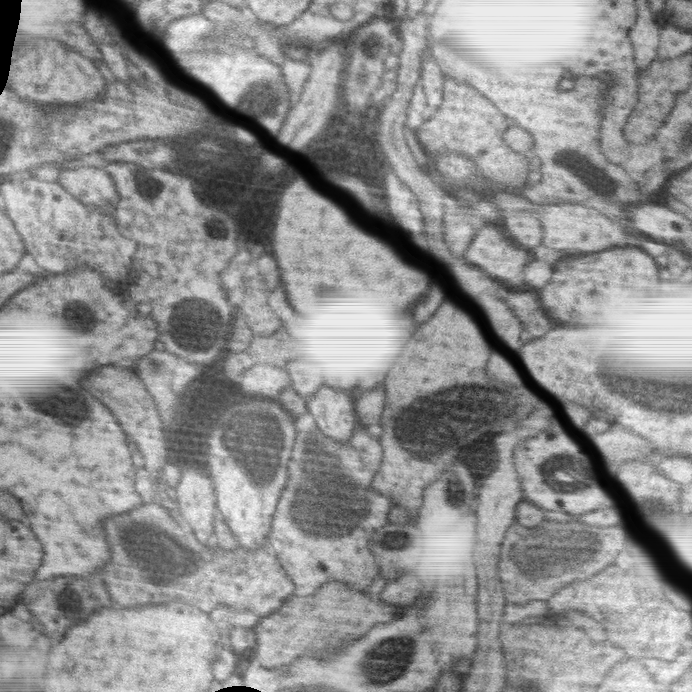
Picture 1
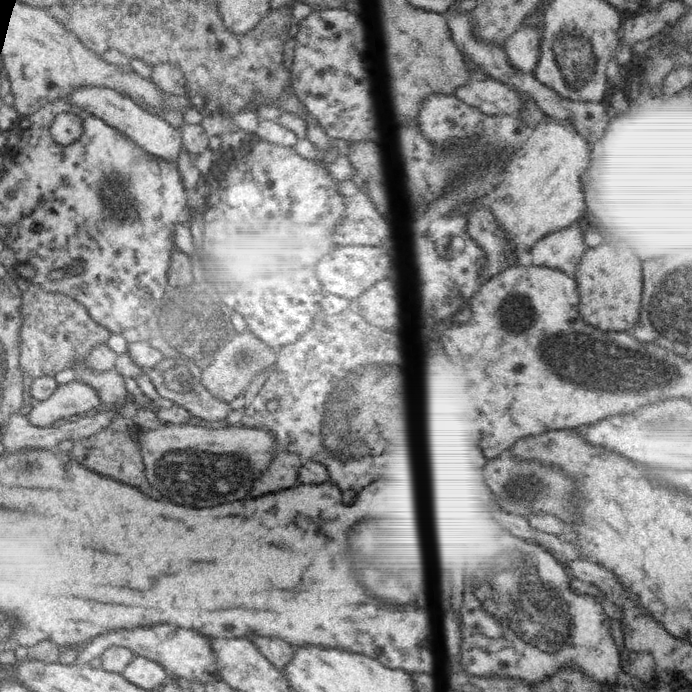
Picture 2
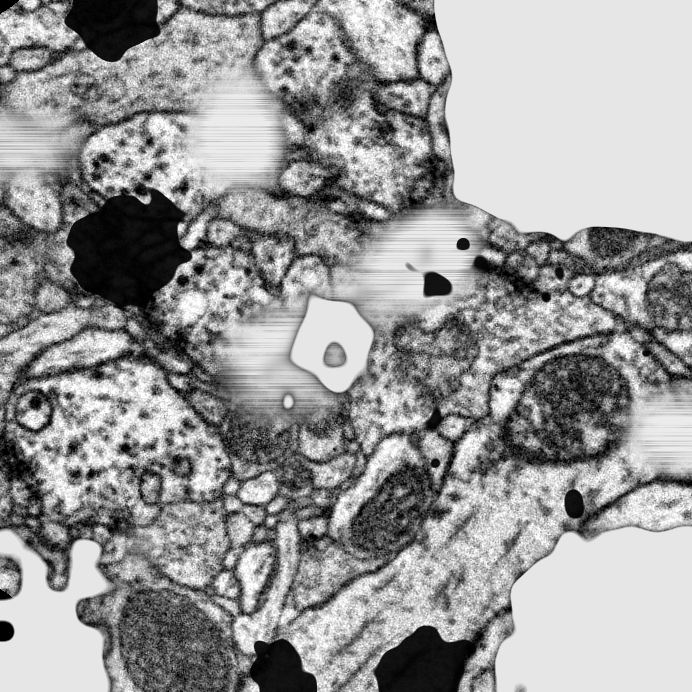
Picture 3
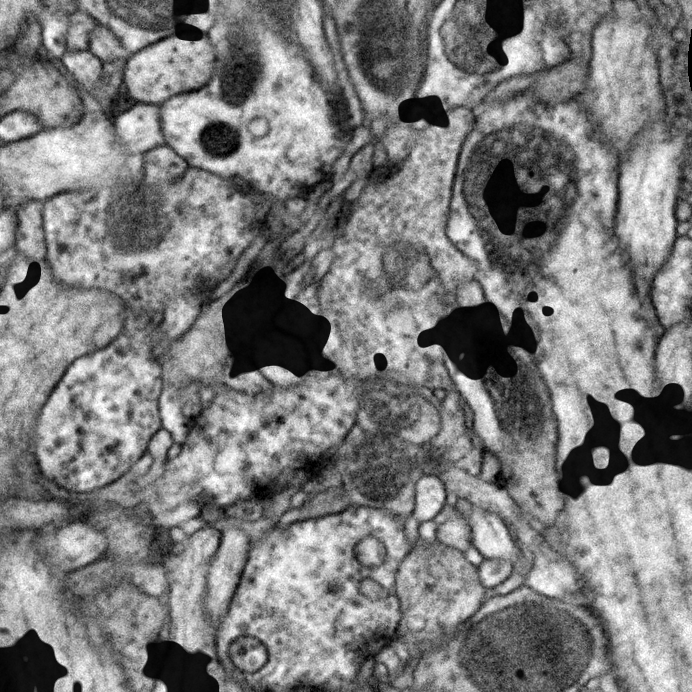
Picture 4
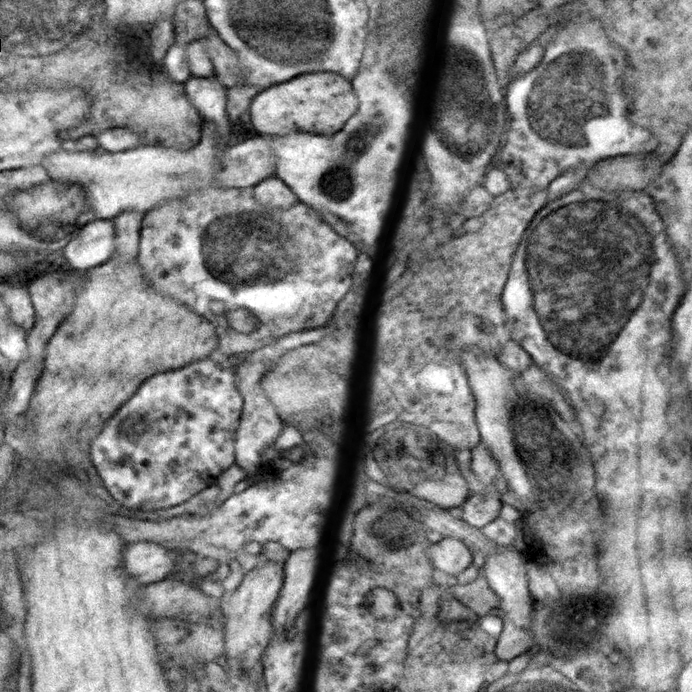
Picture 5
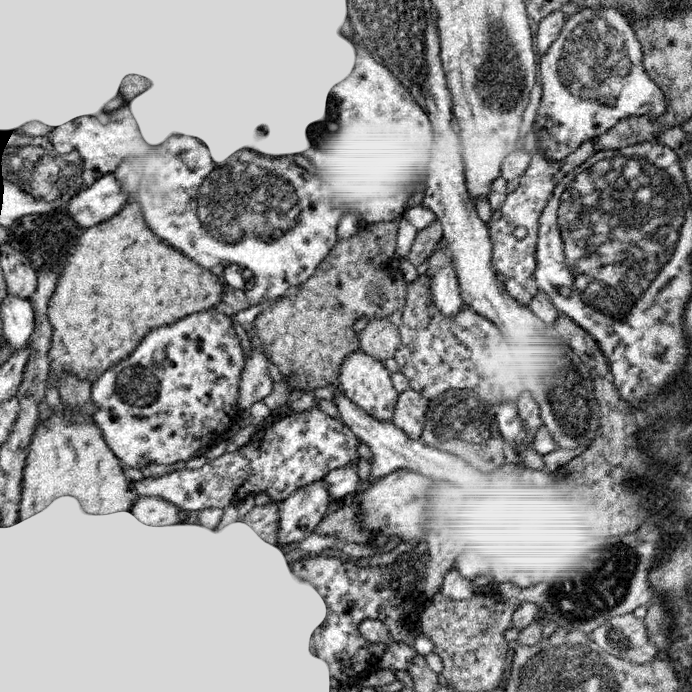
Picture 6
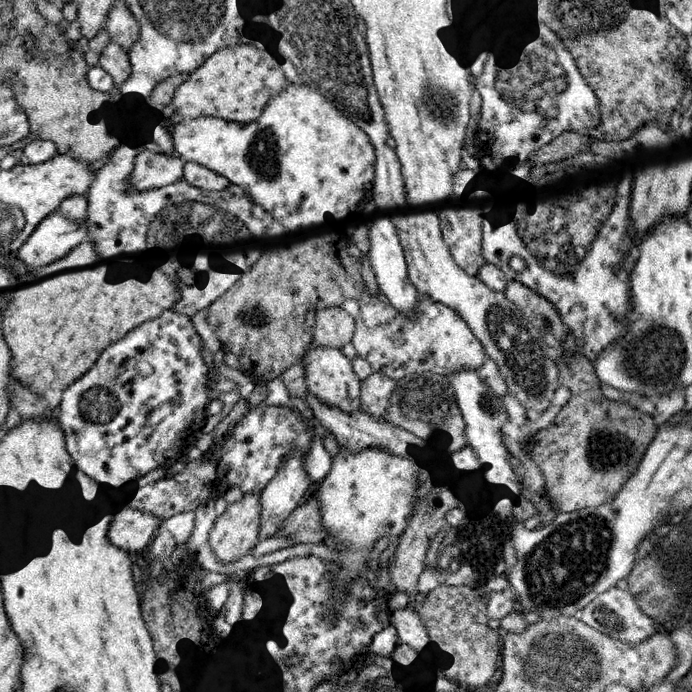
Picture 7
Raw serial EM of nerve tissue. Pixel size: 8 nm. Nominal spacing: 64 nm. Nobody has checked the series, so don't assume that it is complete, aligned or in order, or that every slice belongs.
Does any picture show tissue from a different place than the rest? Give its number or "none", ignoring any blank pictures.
1

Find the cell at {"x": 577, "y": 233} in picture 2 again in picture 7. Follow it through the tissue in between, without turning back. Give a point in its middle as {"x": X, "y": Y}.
{"x": 151, "y": 170}

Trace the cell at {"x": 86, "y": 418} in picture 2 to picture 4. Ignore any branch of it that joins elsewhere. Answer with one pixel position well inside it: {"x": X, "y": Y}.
{"x": 553, "y": 576}

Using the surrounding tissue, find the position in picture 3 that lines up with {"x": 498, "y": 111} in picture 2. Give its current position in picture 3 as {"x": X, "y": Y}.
{"x": 294, "y": 24}

